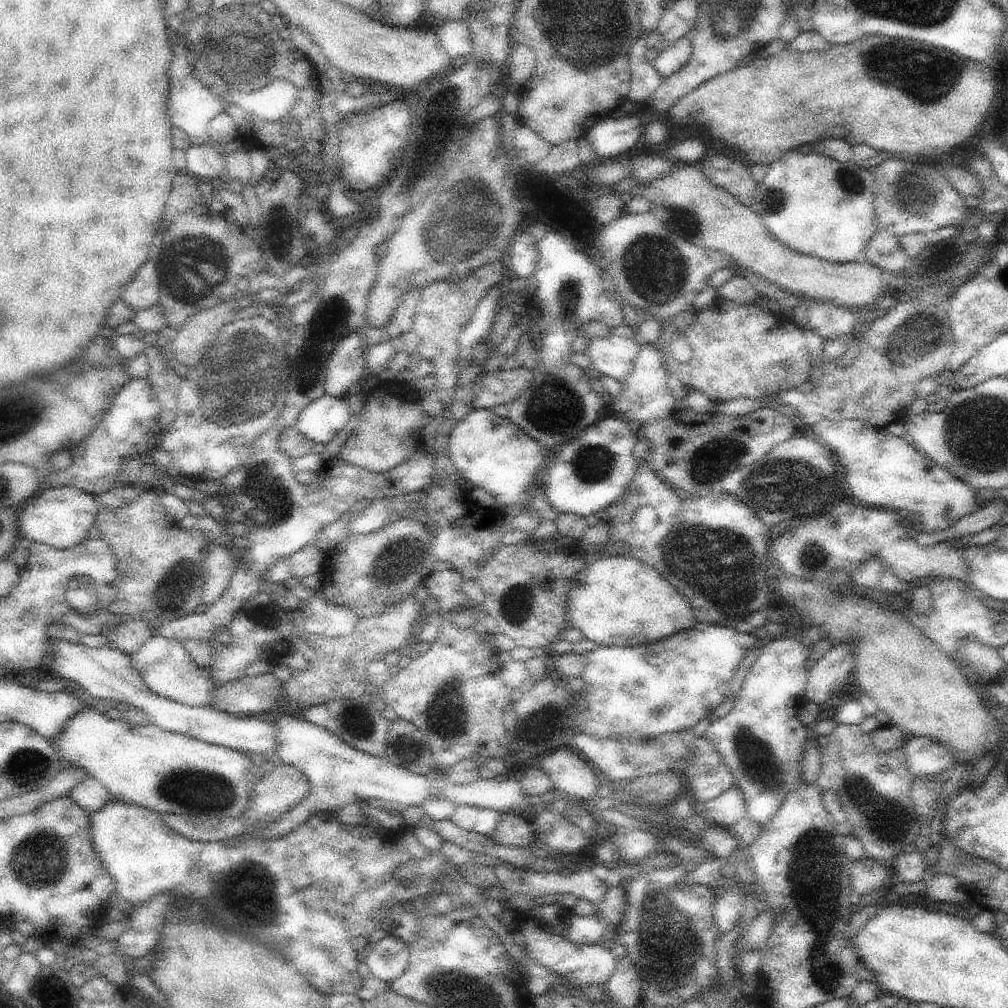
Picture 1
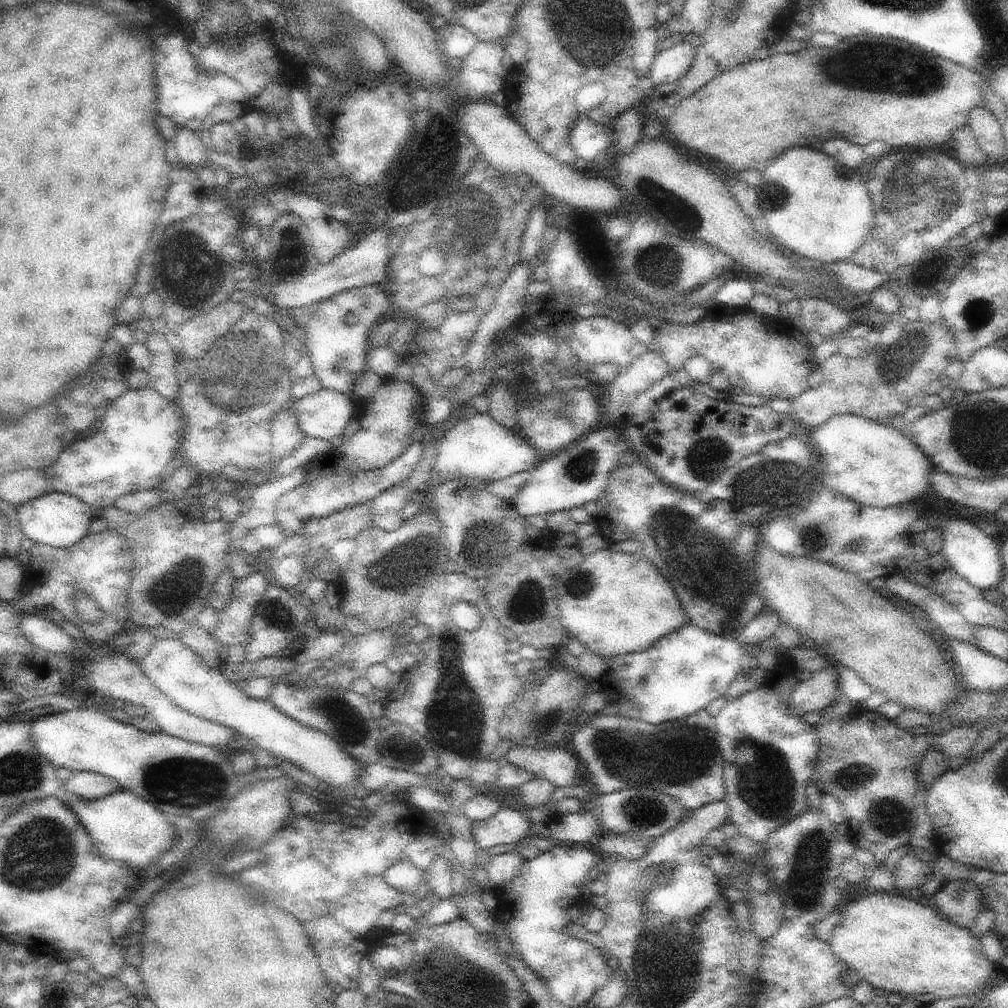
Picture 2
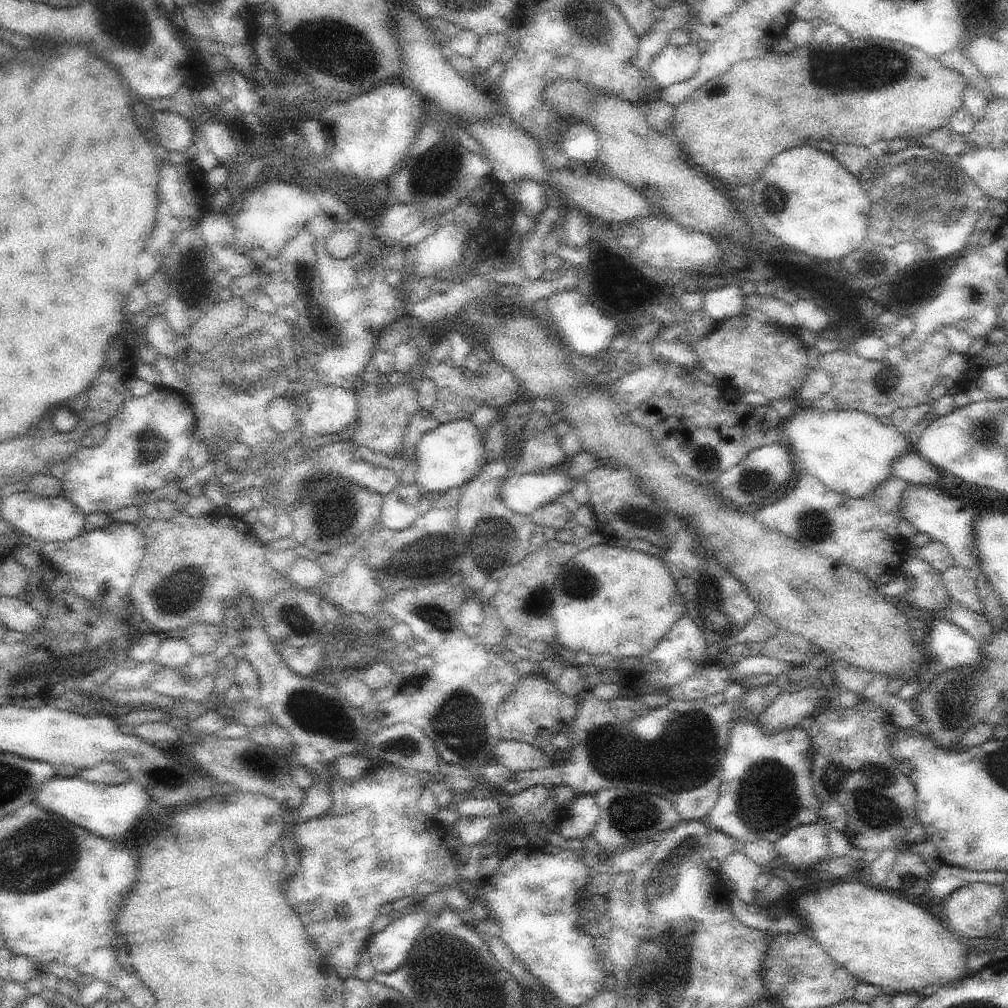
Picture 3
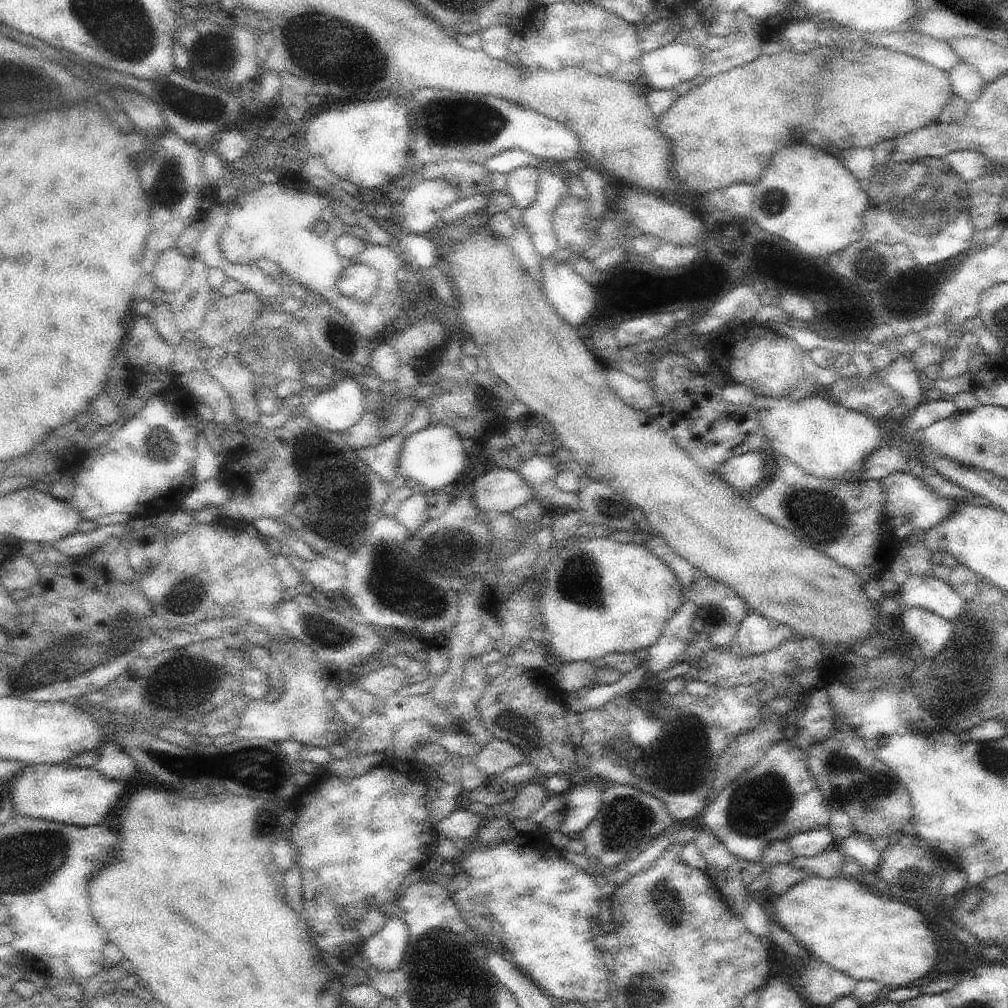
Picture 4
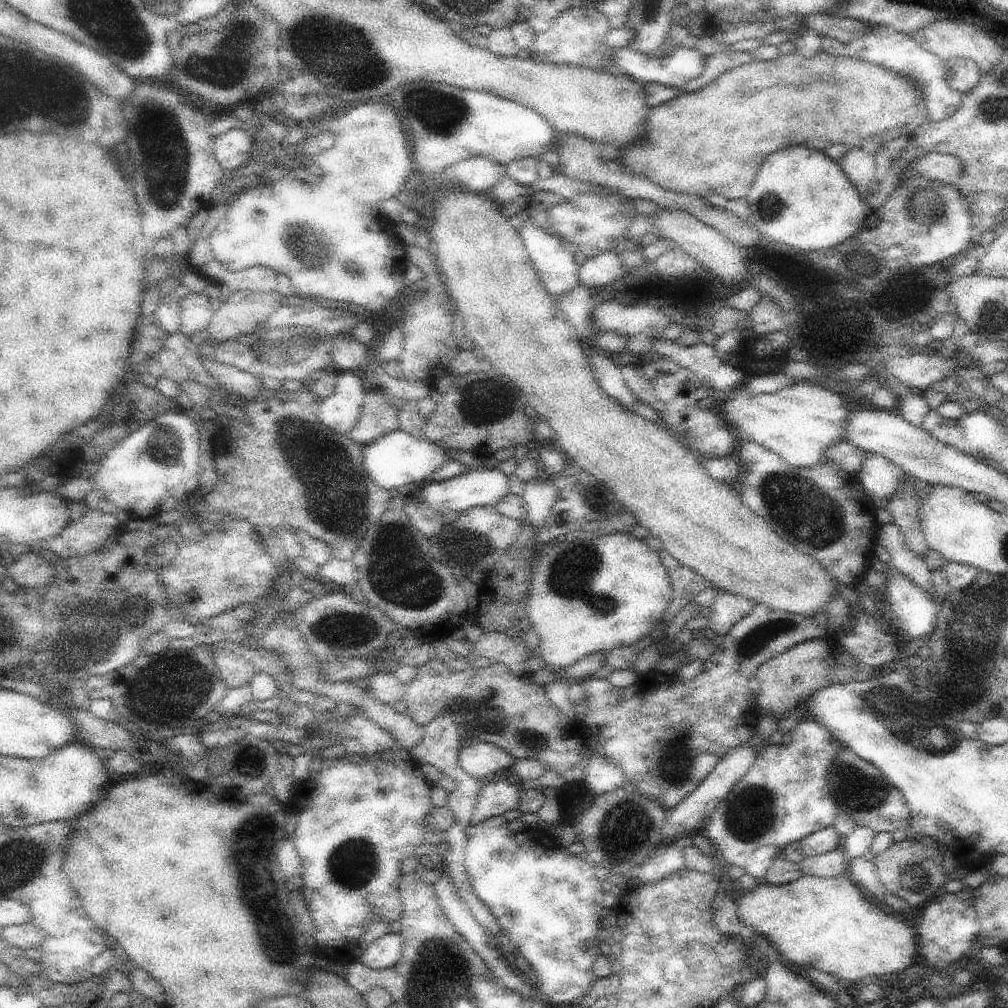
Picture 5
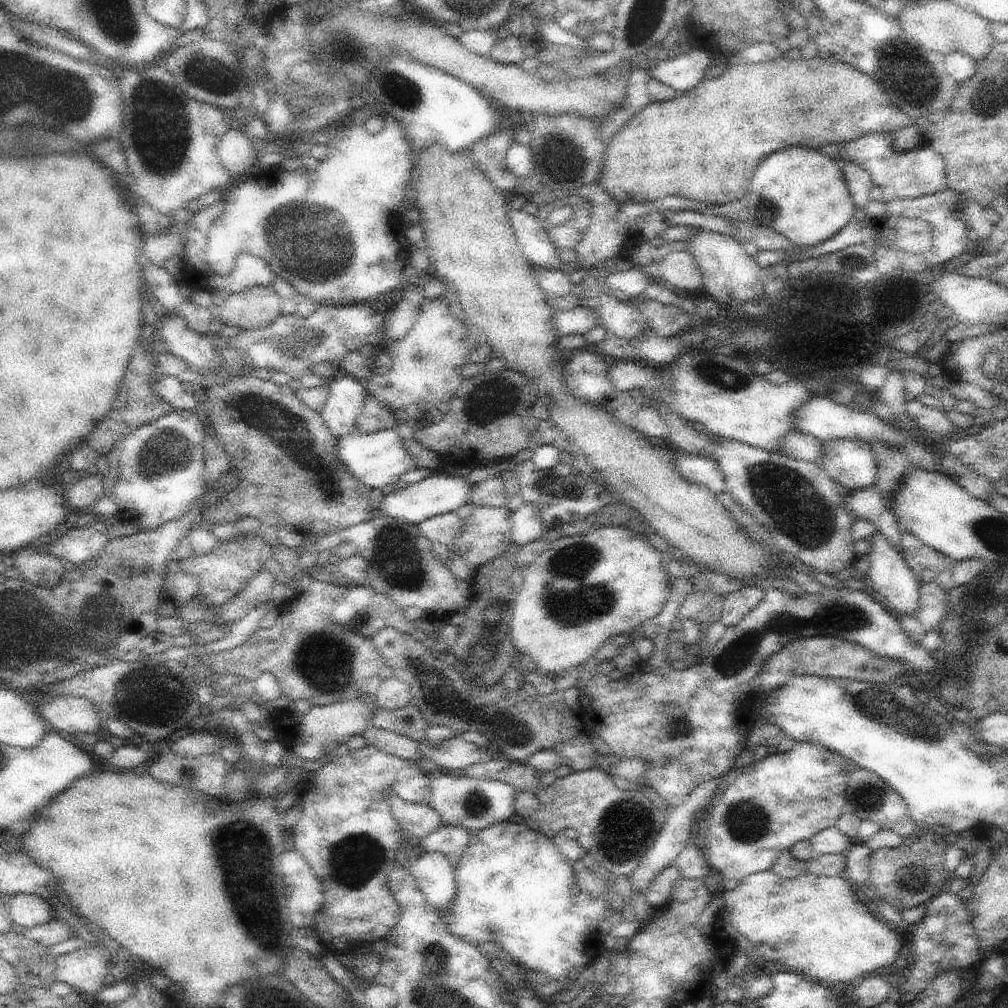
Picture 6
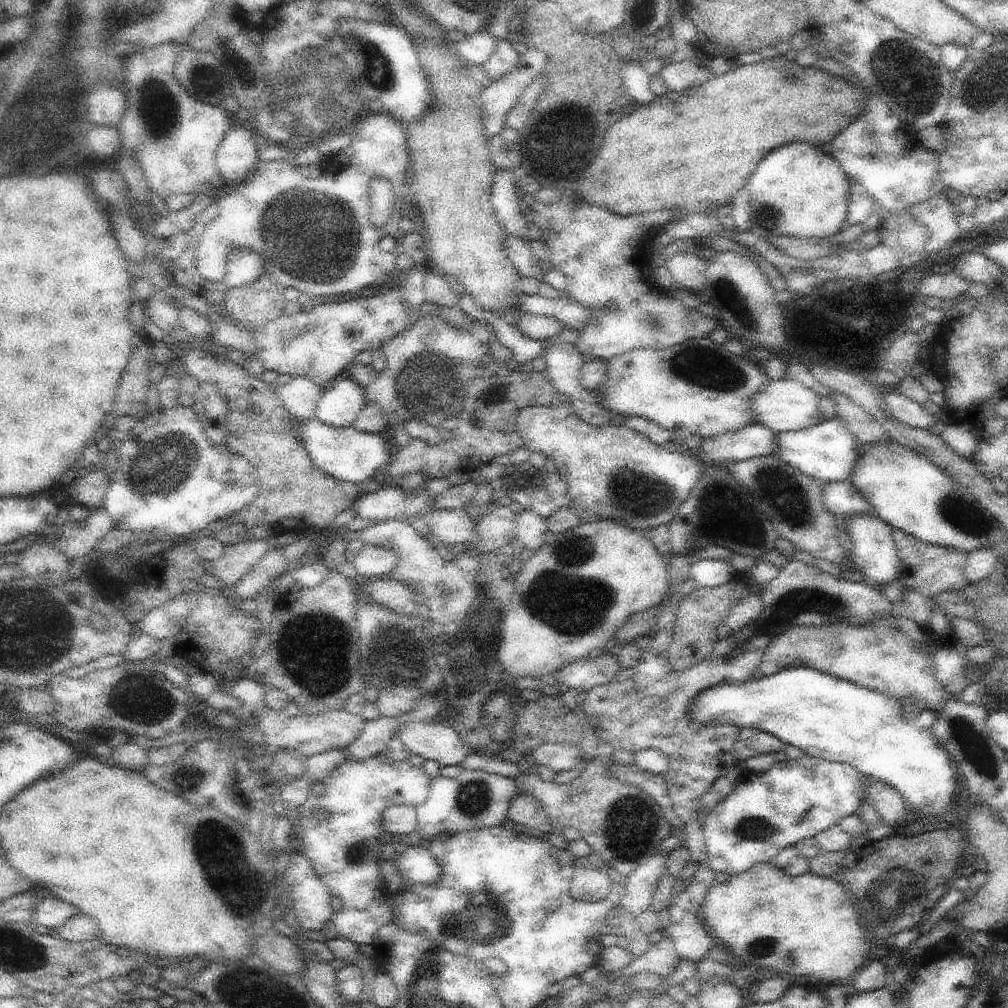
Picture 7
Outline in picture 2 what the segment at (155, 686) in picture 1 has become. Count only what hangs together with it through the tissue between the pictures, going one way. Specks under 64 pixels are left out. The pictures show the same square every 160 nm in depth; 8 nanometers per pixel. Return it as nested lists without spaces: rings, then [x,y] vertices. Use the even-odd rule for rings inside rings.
[[[158,637],[154,648],[138,664],[145,672],[145,675],[164,693],[170,697],[180,708],[197,717],[214,721],[231,729],[241,738],[247,738],[250,742],[260,746],[262,750],[267,751],[281,759],[292,761],[294,764],[311,773],[314,778],[320,782],[336,788],[357,788],[364,785],[361,778],[359,764],[356,762],[333,738],[330,738],[319,730],[308,728],[293,718],[286,716],[272,701],[258,700],[249,697],[241,688],[236,687],[220,671],[220,668],[208,666],[199,654],[196,654],[192,648],[186,646],[181,639],[165,639]]]

